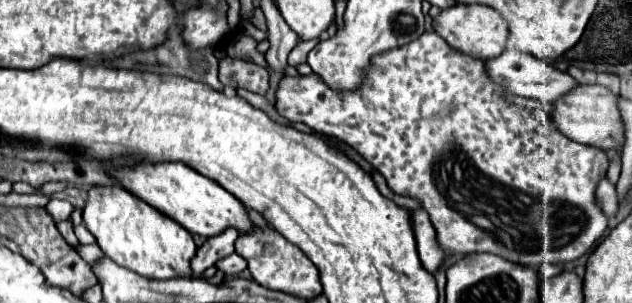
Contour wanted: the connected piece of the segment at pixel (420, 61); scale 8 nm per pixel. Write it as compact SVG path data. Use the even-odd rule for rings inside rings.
M422 33L416 41L412 41L410 45L398 47L398 49L390 49L382 55L376 55L374 61L370 63L364 83L360 85L360 89L356 89L354 93L342 93L342 91L334 91L330 89L322 77L318 77L316 73L310 75L296 75L296 77L288 77L284 75L278 83L276 89L276 111L286 117L288 121L300 121L308 127L312 127L314 131L326 133L326 135L334 135L342 141L346 141L350 147L354 147L368 163L372 163L376 169L388 181L390 189L394 193L400 195L410 195L422 201L422 207L428 211L430 221L436 227L438 233L438 243L442 245L442 249L446 249L448 253L494 253L500 255L512 263L520 263L520 265L540 265L540 263L562 263L562 261L574 261L578 257L582 257L590 247L594 247L596 241L600 241L606 225L608 225L608 217L602 213L602 209L596 203L596 187L600 183L600 179L606 175L608 171L608 157L602 149L590 147L590 145L582 145L576 143L572 139L568 139L566 135L562 135L558 131L558 127L554 123L548 123L550 119L538 119L534 115L534 111L524 109L514 105L512 101L508 101L508 91L502 89L500 85L496 85L486 69L484 69L484 61L470 57L466 53L458 53L456 49L452 49L438 33Z

